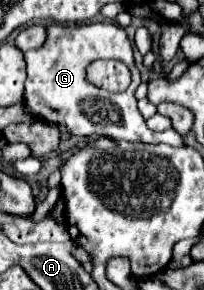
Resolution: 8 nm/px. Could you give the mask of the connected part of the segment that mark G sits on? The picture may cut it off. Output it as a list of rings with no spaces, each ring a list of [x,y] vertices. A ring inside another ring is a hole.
[[[51,23],[47,29],[47,41],[39,49],[25,53],[27,61],[27,83],[25,83],[25,105],[31,109],[33,117],[49,123],[67,125],[69,135],[81,137],[109,137],[109,139],[129,139],[143,143],[167,143],[183,145],[183,139],[175,129],[155,133],[147,129],[143,117],[139,117],[135,89],[139,87],[139,71],[133,61],[131,43],[123,27],[115,23],[85,23],[85,25],[59,25]],[[95,59],[119,59],[131,71],[131,85],[123,93],[105,93],[105,89],[95,89],[87,81],[87,65]]]

